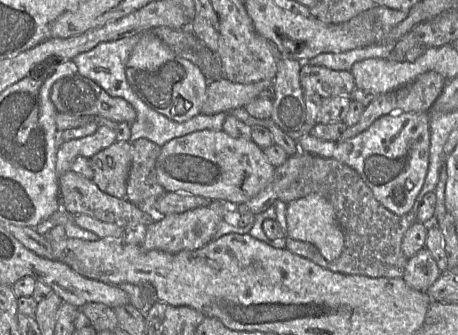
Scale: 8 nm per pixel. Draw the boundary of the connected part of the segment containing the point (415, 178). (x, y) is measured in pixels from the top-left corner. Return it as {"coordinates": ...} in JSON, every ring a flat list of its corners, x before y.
{"coordinates":[[430,113,384,115,367,130,345,141,325,141,303,134,297,142,301,152,333,158,354,169,382,206,396,215,404,215,411,211,427,175]]}

